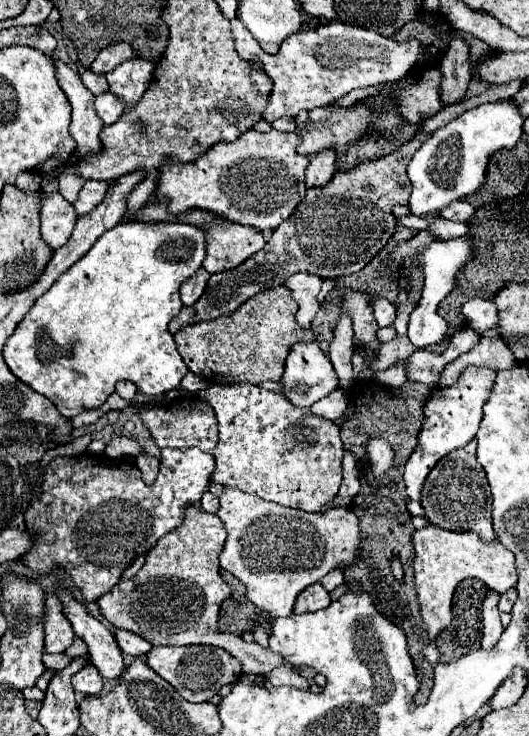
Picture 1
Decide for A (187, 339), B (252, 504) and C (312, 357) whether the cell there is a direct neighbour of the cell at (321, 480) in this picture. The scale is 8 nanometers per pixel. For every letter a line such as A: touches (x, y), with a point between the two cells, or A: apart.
A: touches (233, 382)
B: touches (271, 501)
C: touches (293, 403)

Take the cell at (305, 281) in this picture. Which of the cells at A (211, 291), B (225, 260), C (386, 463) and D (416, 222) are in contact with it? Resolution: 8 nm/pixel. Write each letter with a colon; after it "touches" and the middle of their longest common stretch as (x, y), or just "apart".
A: touches (301, 272)
B: apart
C: apart
D: apart

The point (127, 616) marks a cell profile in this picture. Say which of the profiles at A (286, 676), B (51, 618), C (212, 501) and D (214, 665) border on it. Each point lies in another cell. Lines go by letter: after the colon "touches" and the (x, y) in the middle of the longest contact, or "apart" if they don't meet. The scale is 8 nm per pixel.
A: touches (275, 667)
B: apart
C: touches (208, 512)
D: touches (205, 644)

